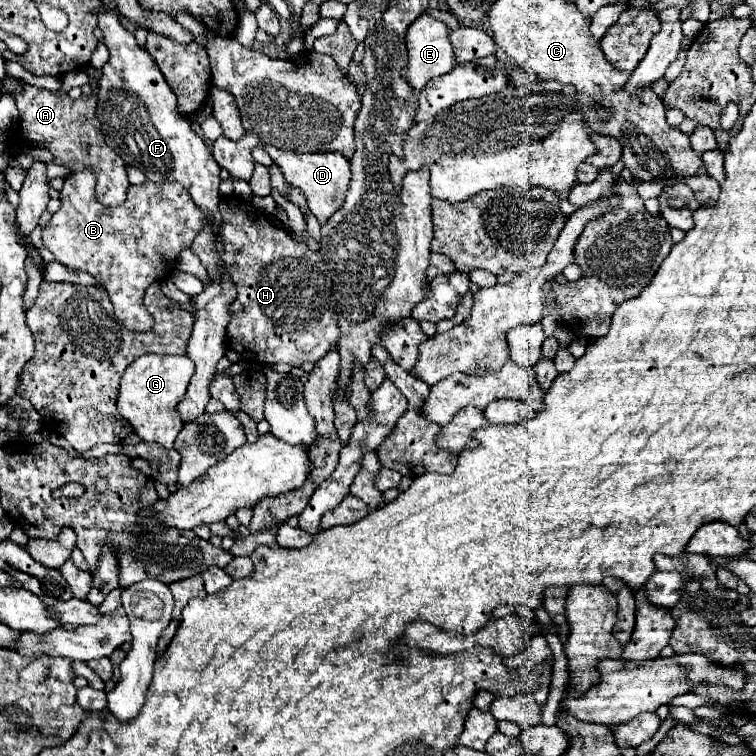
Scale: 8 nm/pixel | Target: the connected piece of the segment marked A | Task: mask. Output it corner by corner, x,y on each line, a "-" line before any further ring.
25,86
21,90
15,90
15,100
21,116
19,130
23,132
25,140
43,140
55,156
55,164
65,164
73,170
83,170
91,166
97,174
97,200
105,206
123,204
129,188
125,162
103,140
99,120
95,116
95,96
71,100
67,94
57,96
49,90

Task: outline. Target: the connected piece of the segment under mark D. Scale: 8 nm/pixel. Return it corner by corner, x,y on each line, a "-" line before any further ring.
265,146
269,156
277,166
281,166
283,176
289,184
303,190
307,204
313,212
313,216
319,220
319,224
325,224
333,212
337,212
343,206
345,192
349,186
351,170
349,160
341,152
319,152
319,154
301,154
301,152
289,152
275,146

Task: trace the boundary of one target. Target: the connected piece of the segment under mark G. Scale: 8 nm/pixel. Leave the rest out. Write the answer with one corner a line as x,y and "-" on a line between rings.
143,354
125,370
117,396
117,412
133,426
135,434
139,434
141,440
157,442
165,448
173,448
175,438
183,428
183,422
175,412
175,406
183,400
193,370
195,366
185,354
181,356

